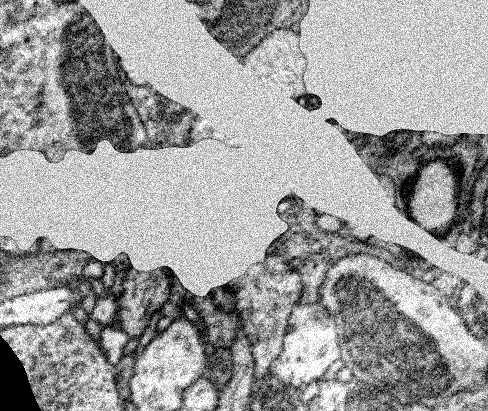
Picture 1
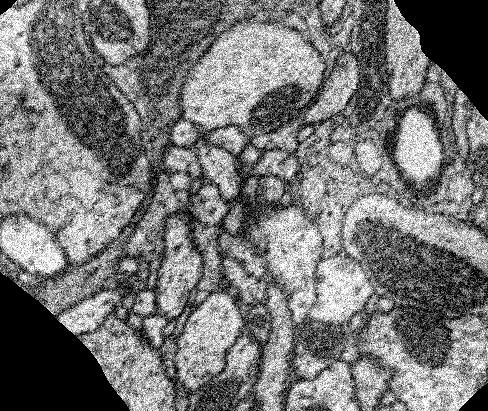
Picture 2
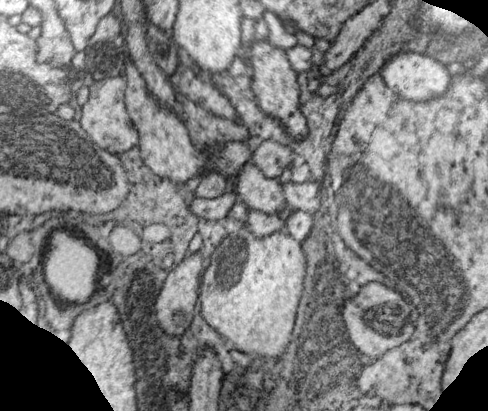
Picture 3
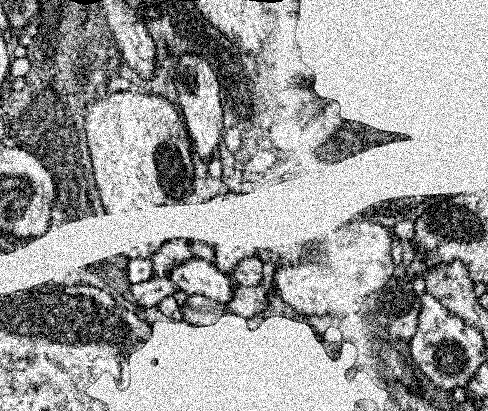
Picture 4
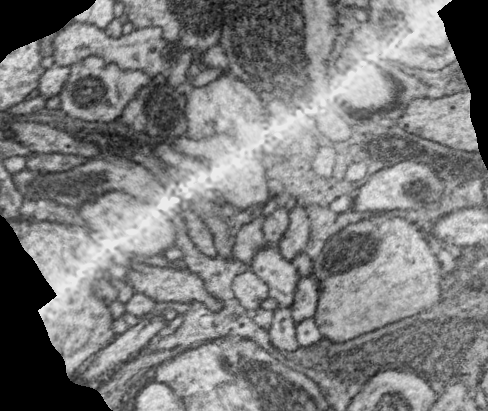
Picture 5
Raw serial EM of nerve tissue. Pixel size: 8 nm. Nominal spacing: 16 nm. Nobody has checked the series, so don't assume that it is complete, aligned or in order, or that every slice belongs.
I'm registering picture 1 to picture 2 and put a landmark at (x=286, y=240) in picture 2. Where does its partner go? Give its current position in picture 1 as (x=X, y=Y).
(x=263, y=280)

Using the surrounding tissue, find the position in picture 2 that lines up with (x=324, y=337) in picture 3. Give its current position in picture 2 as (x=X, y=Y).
(x=176, y=26)

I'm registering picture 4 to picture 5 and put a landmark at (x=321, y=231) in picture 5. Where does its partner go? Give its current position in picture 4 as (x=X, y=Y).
(x=204, y=191)

